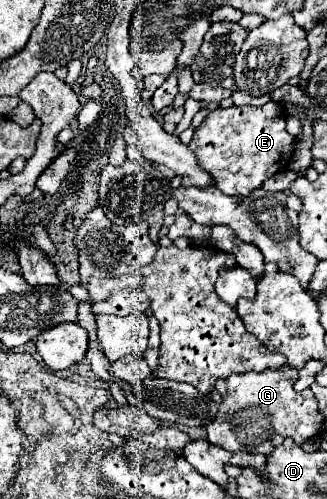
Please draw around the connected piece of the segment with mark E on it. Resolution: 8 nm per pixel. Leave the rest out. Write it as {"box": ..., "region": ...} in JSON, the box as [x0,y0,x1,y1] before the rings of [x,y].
{"box":[188,102,296,196],"region":[[[278,102],[264,106],[216,108],[194,130],[188,148],[198,156],[200,166],[212,174],[216,188],[228,196],[248,196],[262,186],[264,180],[284,170],[294,154],[296,138],[286,132],[284,110]]]}

